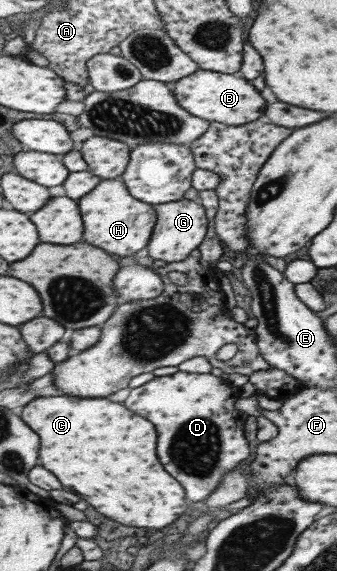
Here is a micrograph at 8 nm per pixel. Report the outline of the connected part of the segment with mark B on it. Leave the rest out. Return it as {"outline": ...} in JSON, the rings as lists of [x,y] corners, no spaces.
{"outline":[[[198,70],[196,73],[173,83],[178,102],[194,115],[209,122],[241,126],[265,118],[268,101],[262,93],[244,77],[226,75],[219,71]]]}

